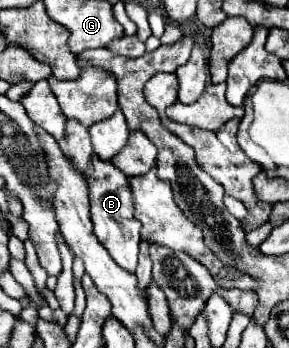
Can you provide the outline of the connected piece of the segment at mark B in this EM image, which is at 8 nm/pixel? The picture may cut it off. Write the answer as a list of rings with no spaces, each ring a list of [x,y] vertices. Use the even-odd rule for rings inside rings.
[[[93,155],[93,167],[95,167],[93,179],[89,181],[93,233],[121,269],[135,273],[137,255],[139,255],[139,241],[141,241],[141,237],[139,237],[141,223],[133,215],[135,213],[135,201],[133,201],[131,185],[127,181],[127,177],[119,169],[113,167],[113,163],[101,161],[97,155]]]

